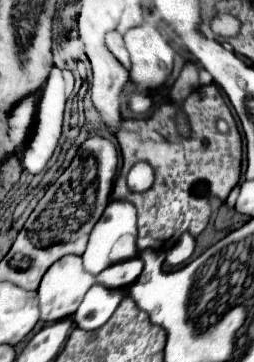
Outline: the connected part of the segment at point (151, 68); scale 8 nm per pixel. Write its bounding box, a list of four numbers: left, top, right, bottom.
[123,25,175,91]

